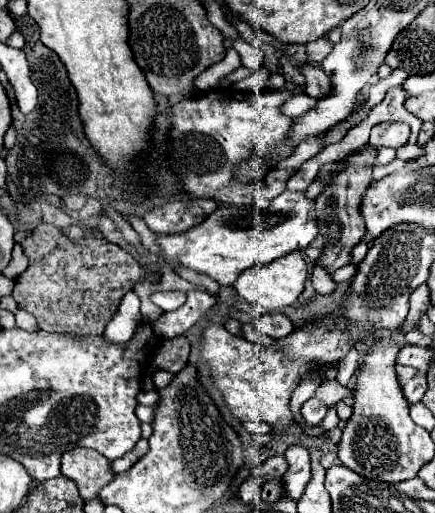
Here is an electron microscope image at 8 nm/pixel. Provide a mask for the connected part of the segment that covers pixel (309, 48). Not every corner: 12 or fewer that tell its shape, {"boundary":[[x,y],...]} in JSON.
{"boundary":[[327,37],[307,43],[307,63],[321,65],[333,45]]}

